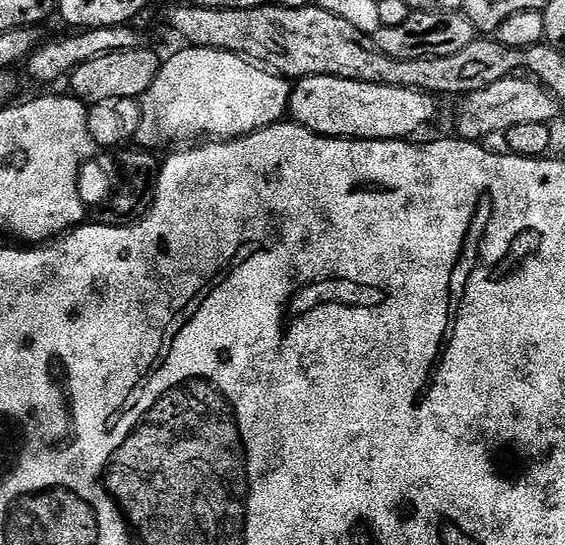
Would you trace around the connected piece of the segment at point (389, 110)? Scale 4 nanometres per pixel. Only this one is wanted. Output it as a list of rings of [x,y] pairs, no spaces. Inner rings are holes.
[[[307,76],[291,89],[289,116],[294,123],[319,136],[334,136],[336,140],[401,140],[411,138],[435,116],[436,97],[417,90],[397,86],[381,86],[360,80],[346,80],[332,76]]]

